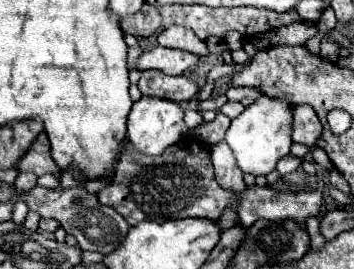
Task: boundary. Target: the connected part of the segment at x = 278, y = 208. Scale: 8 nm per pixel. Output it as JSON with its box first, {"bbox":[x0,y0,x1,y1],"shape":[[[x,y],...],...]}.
{"bbox":[240,187,322,227],"shape":[[[248,187],[246,193],[240,197],[240,223],[242,227],[250,227],[258,219],[270,219],[270,221],[286,221],[292,219],[296,223],[306,223],[308,217],[318,217],[322,205],[322,193],[320,191],[274,191],[270,187]]]}

